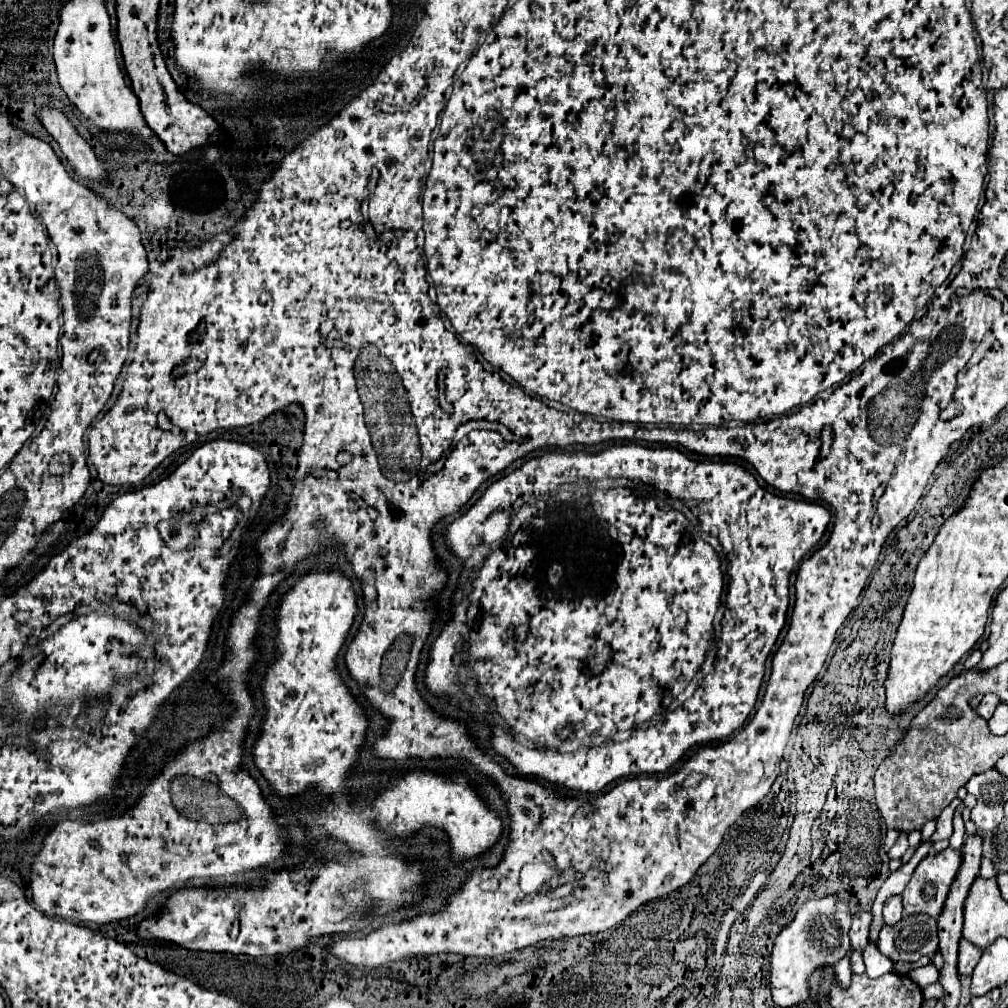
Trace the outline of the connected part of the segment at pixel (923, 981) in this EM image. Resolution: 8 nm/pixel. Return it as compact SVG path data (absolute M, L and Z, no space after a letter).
M930 963L930 965L924 965L924 967L920 967L920 969L912 969L912 971L908 973L908 977L910 977L914 983L918 983L920 987L926 987L926 985L938 981L938 969Z

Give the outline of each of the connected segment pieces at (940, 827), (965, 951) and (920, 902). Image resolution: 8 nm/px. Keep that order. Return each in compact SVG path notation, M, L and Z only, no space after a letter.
M954 799L948 807L946 807L941 815L938 817L936 826L937 829L935 830L934 834L928 840L932 844L937 841L949 839L954 832L953 828L953 815L955 812L955 808L959 805L963 804L961 799Z
M960 939L960 949L958 949L958 973L960 975L972 975L976 963L980 961L982 949L968 943L966 939Z
M950 847L938 855L924 857L902 893L904 911L928 913L932 917L938 917L958 867L960 867L960 851L954 851Z

